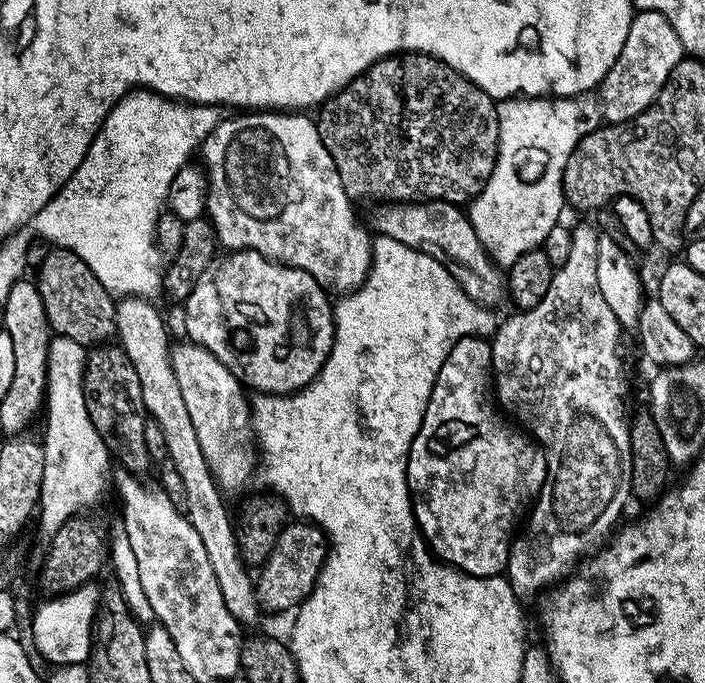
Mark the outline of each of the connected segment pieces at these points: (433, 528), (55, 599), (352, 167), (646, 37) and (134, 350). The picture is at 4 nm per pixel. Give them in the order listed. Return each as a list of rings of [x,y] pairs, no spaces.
[[[463,336],[452,347],[450,354],[446,354],[446,362],[442,362],[442,370],[438,370],[434,390],[430,394],[426,414],[422,418],[422,426],[408,451],[408,491],[412,493],[412,512],[416,515],[416,524],[420,527],[420,534],[427,540],[429,549],[434,553],[436,559],[451,567],[459,568],[461,572],[471,576],[498,576],[507,569],[514,533],[517,531],[522,517],[533,507],[537,497],[543,493],[544,479],[548,476],[548,458],[544,455],[544,449],[531,435],[525,434],[519,427],[516,429],[511,426],[516,427],[509,423],[505,413],[501,411],[494,399],[491,343],[482,336]]]
[[[95,583],[53,595],[32,616],[32,640],[52,666],[84,664],[89,659],[94,639],[94,621],[102,603],[101,589]]]
[[[408,50],[367,65],[361,76],[355,76],[345,88],[319,105],[318,112],[320,116],[315,121],[322,146],[330,150],[338,178],[342,178],[342,186],[353,201],[359,202],[367,196],[391,198],[396,202],[427,198],[464,206],[483,190],[490,174],[494,174],[500,137],[497,101],[423,51]]]
[[[637,11],[630,22],[630,34],[626,34],[622,54],[618,54],[614,66],[610,66],[598,85],[601,117],[609,124],[621,124],[645,112],[668,83],[674,66],[685,56],[682,42],[678,34],[674,34],[674,26],[670,26],[662,14]]]
[[[121,299],[116,306],[116,336],[119,347],[124,349],[126,358],[130,358],[134,366],[134,374],[138,374],[145,413],[162,428],[168,451],[167,463],[172,464],[174,470],[178,470],[178,475],[182,477],[182,483],[186,486],[186,515],[194,530],[198,530],[202,546],[206,546],[206,558],[210,558],[214,578],[218,578],[226,610],[230,610],[232,617],[239,620],[241,625],[248,626],[254,623],[256,615],[261,615],[262,612],[256,602],[256,585],[253,577],[248,577],[249,569],[240,557],[240,548],[236,545],[233,517],[230,512],[228,516],[228,510],[220,498],[221,489],[208,468],[202,454],[202,446],[198,446],[194,424],[190,422],[190,414],[182,402],[182,392],[178,390],[178,380],[174,378],[172,369],[168,328],[154,305],[147,304],[144,300]]]

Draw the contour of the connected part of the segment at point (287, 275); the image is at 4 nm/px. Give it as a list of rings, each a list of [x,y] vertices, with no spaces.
[[[229,251],[227,254],[224,254],[224,257],[222,256],[213,259],[212,265],[200,275],[198,282],[194,286],[194,290],[188,296],[187,300],[183,301],[184,328],[188,331],[187,339],[191,343],[210,350],[210,354],[214,354],[214,358],[221,360],[239,378],[241,384],[247,386],[249,389],[256,388],[252,390],[255,390],[257,393],[267,394],[269,396],[286,396],[294,392],[299,392],[301,388],[306,387],[320,373],[320,368],[332,349],[332,339],[334,338],[332,310],[334,304],[331,299],[328,301],[329,293],[311,274],[303,272],[301,268],[291,268],[285,264],[279,264],[277,260],[267,260],[267,258],[257,252]]]

